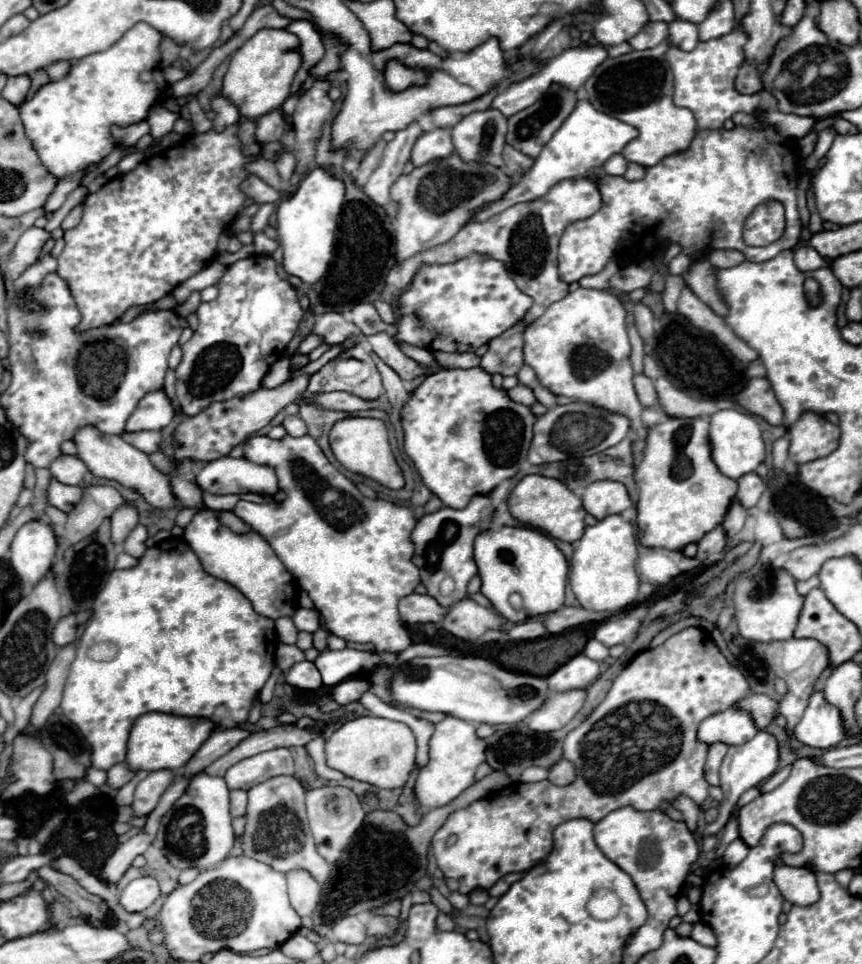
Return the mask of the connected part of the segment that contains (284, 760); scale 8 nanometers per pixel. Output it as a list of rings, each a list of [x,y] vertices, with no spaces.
[[[275,748],[269,752],[259,752],[225,772],[225,782],[231,790],[249,790],[255,784],[261,784],[279,774],[293,774],[293,756],[289,748]]]

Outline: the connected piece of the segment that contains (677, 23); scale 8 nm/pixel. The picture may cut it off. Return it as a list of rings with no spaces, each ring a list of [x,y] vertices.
[[[673,20],[669,24],[669,38],[673,46],[679,46],[681,50],[693,50],[699,42],[697,24],[687,20]]]

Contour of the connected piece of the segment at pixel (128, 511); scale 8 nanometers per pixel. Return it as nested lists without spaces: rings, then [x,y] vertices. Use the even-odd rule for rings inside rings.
[[[125,502],[117,512],[111,516],[111,538],[113,542],[123,542],[127,534],[137,526],[137,508],[129,502]]]

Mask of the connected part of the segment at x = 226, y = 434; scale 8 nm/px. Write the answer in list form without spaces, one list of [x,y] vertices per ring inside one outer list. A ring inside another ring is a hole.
[[[301,374],[281,384],[279,388],[273,388],[273,390],[259,388],[257,392],[251,392],[243,398],[233,398],[227,402],[211,404],[197,416],[191,416],[185,422],[181,422],[179,428],[175,430],[175,460],[191,458],[191,460],[211,462],[211,460],[227,456],[237,444],[245,442],[251,434],[255,434],[265,424],[269,424],[279,410],[299,400],[305,394],[307,384],[309,384],[309,374]]]

